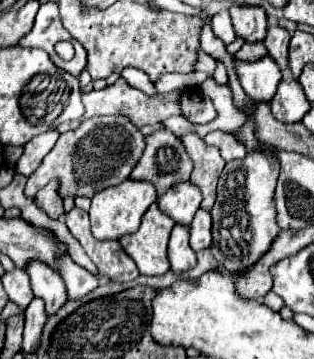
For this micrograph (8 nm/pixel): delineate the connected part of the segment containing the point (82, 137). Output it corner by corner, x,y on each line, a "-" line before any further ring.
92,117
84,119
78,129
66,131
58,137
54,149
44,157
40,167
30,175
26,183
26,197
34,197
52,177
60,181
60,197
94,197
96,191
126,181
144,153
146,139
128,117

